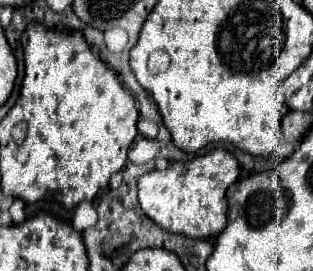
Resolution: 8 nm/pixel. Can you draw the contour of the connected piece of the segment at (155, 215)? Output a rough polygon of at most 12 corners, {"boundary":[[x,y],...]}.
{"boundary":[[226,149],[138,181],[146,217],[216,237],[240,165]]}

